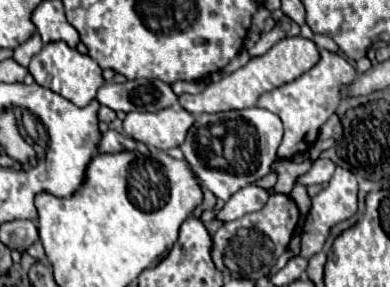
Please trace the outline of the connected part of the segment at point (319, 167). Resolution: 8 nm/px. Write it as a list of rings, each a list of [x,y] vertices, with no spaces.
[[[319,157],[313,167],[303,175],[299,177],[299,183],[303,185],[313,185],[313,183],[327,183],[331,177],[333,177],[333,171],[335,171],[335,163],[331,159],[325,159],[325,157]]]

